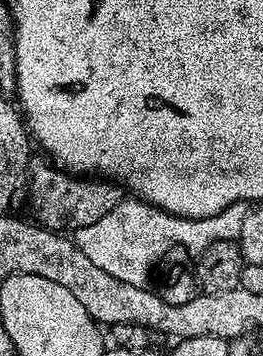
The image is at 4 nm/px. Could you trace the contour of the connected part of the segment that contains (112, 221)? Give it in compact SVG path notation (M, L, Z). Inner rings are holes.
M122 201L107 213L107 217L95 221L95 225L76 231L75 242L92 264L103 269L103 273L135 287L150 286L156 265L167 249L186 247L191 253L199 253L215 241L236 240L247 214L246 204L236 203L206 219L185 219L181 215L168 215L152 203L133 202L137 203Z

